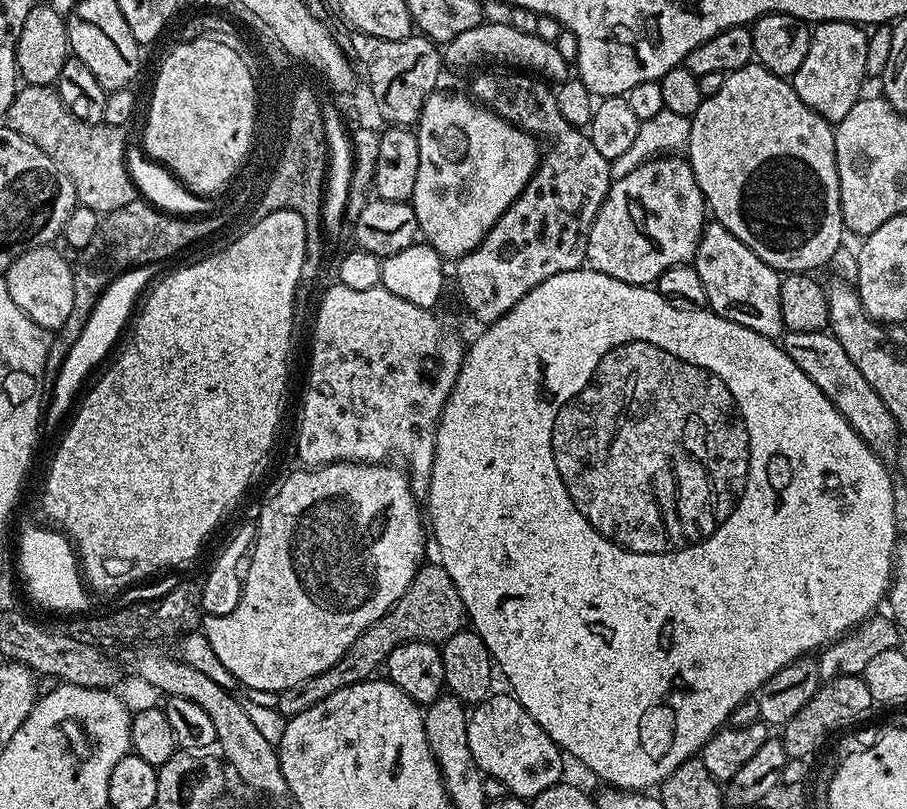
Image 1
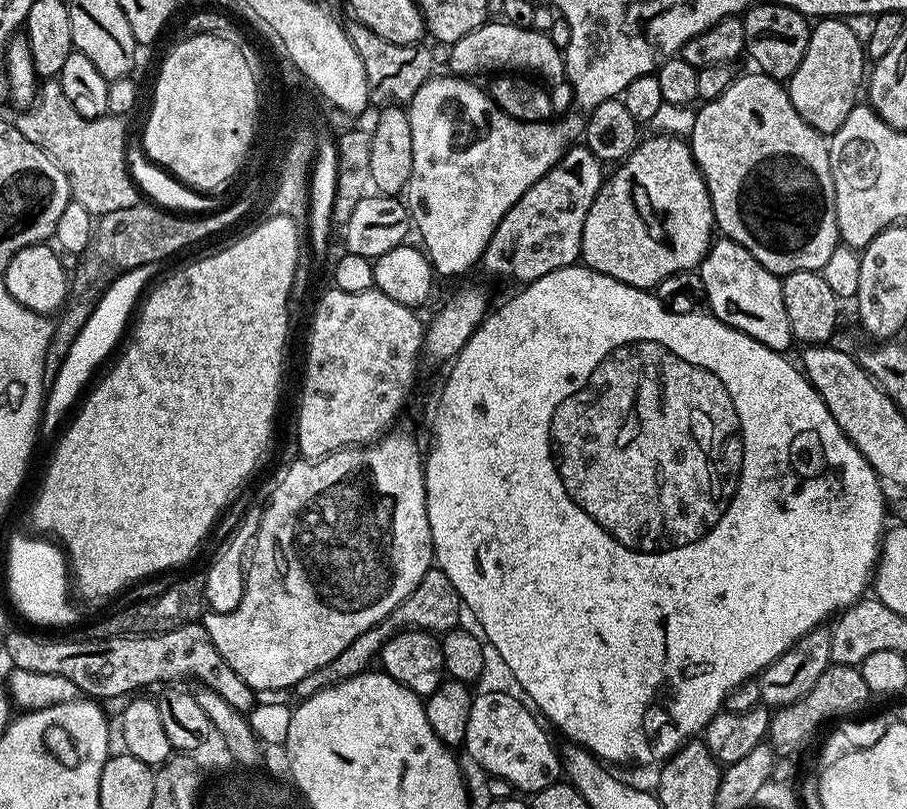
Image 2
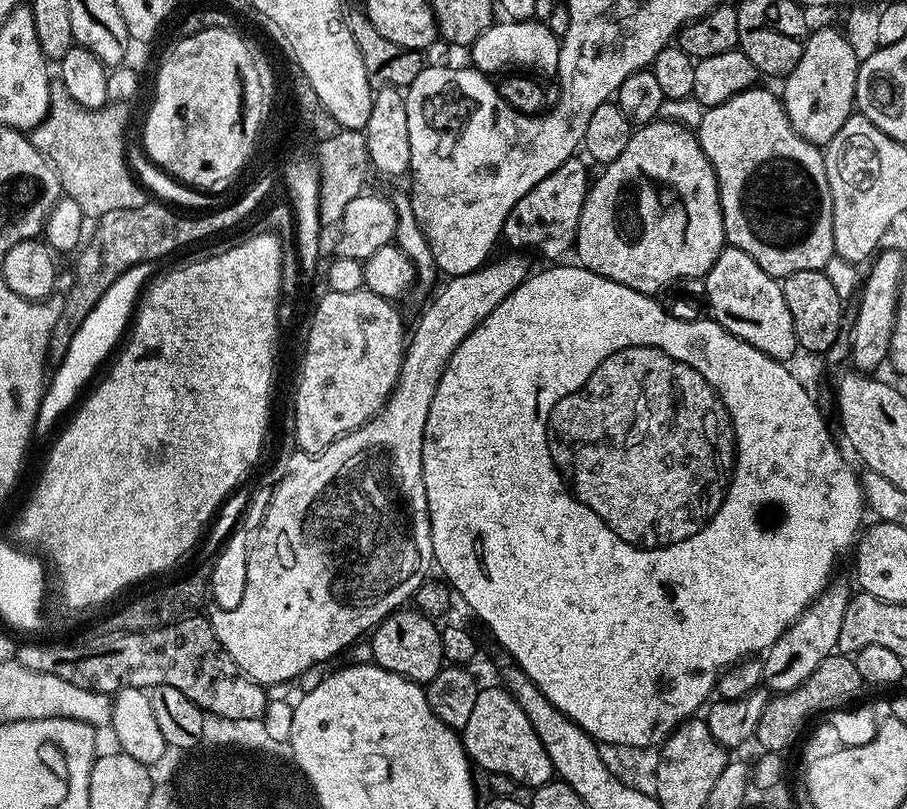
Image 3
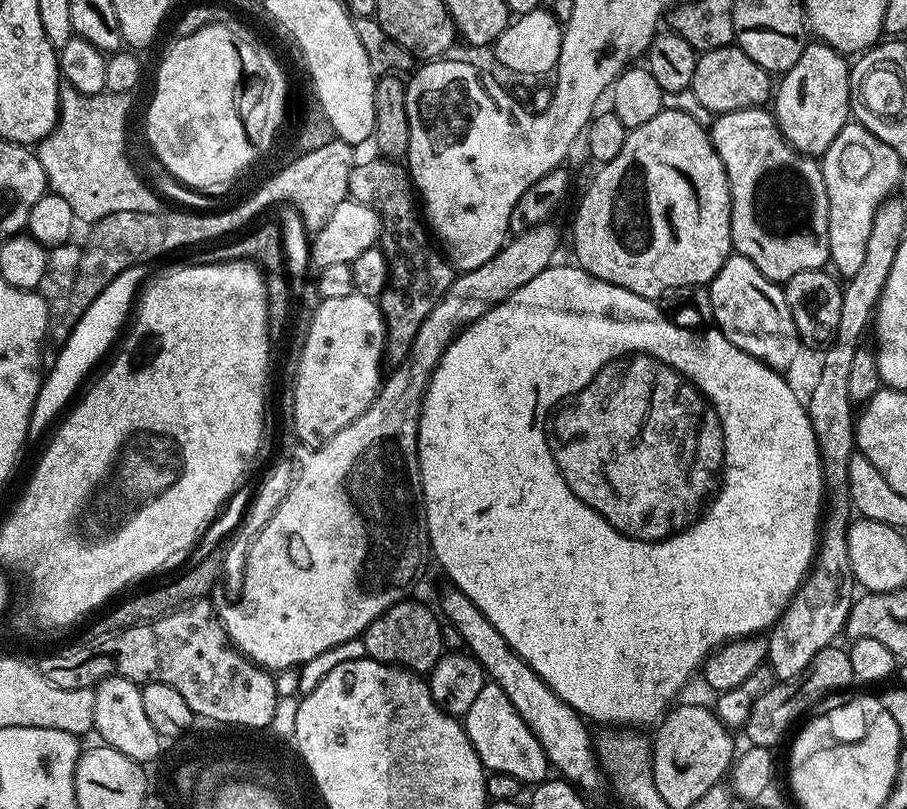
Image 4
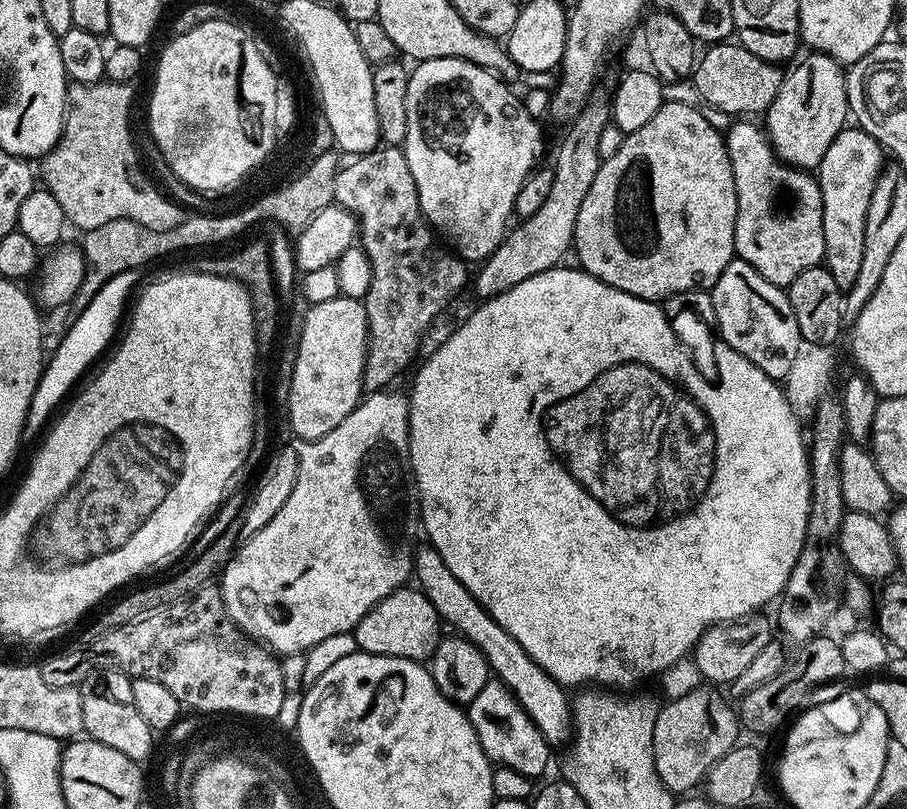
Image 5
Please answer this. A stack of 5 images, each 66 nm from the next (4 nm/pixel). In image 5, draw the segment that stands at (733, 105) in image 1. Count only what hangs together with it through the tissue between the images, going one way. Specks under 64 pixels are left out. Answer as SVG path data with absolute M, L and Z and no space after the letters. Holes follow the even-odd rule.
M733 123L727 129L728 153L734 170L734 186L738 194L738 214L734 226L736 256L745 260L766 282L786 286L802 274L802 270L817 267L824 258L822 234L822 190L819 179L811 171L793 168L784 163L772 148L767 131L756 124Z

